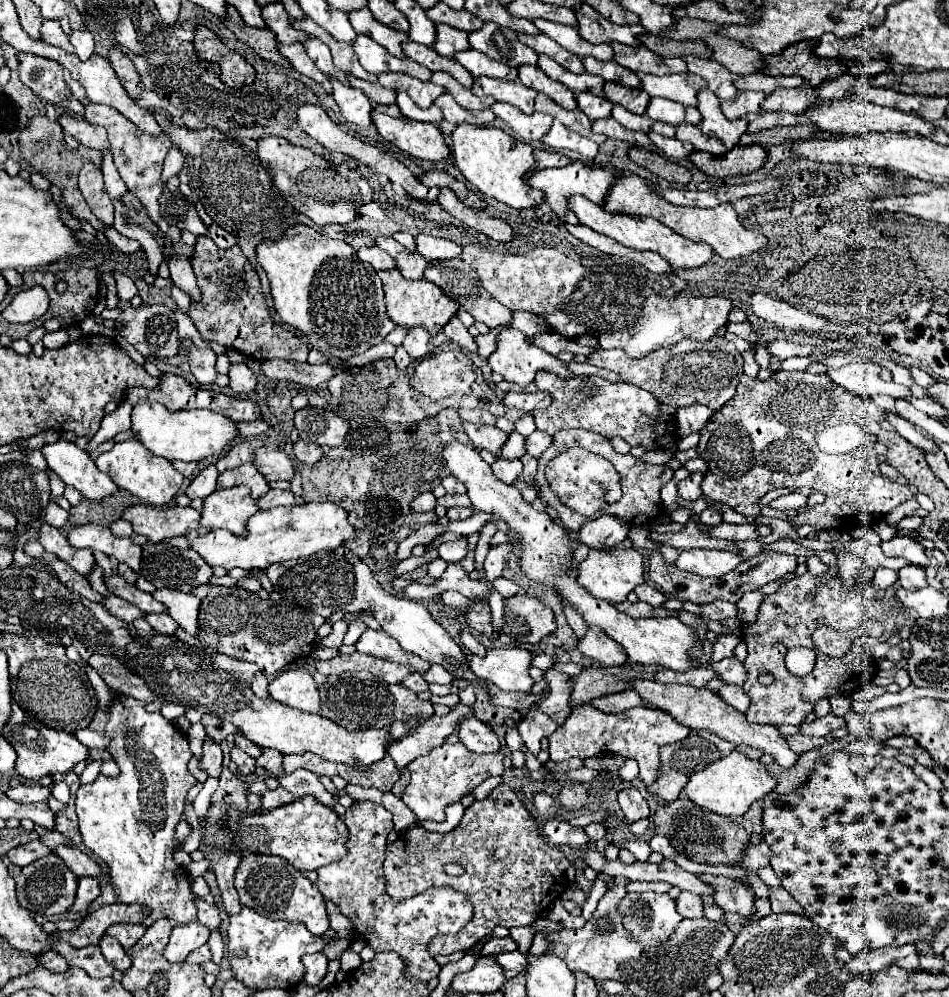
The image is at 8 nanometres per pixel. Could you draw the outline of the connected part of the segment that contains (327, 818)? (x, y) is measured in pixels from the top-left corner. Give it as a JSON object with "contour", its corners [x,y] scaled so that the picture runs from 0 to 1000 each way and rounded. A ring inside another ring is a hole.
{"contour":[[[328,797],[313,801],[307,807],[300,807],[296,811],[275,813],[271,817],[258,817],[246,811],[241,813],[239,829],[246,834],[248,850],[254,856],[264,854],[264,856],[294,858],[302,862],[317,876],[332,874],[340,868],[357,864],[366,856],[364,852],[368,840],[366,827],[349,809],[342,809]]]}

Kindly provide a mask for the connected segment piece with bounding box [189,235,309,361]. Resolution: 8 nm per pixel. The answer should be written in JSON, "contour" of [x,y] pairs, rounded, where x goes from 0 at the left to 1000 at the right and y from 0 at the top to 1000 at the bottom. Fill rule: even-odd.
{"contour":[[[208,238],[201,266],[214,298],[212,304],[201,304],[199,318],[214,340],[229,342],[231,346],[241,350],[250,350],[256,356],[269,358],[271,362],[281,362],[288,358],[323,362],[326,350],[317,342],[317,338],[288,324],[275,292],[273,276],[250,246],[231,250],[222,238]]]}

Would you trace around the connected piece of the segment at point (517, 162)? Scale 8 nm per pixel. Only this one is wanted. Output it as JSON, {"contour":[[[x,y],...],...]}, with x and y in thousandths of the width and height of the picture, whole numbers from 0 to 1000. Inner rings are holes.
{"contour":[[[488,123],[477,131],[477,159],[482,170],[496,182],[511,198],[524,200],[528,204],[534,204],[541,210],[557,210],[564,206],[570,206],[574,202],[574,196],[566,190],[562,190],[555,184],[555,178],[568,170],[564,155],[570,155],[570,170],[579,168],[595,168],[600,165],[600,157],[591,153],[570,151],[555,143],[543,141],[538,135],[534,135],[528,129],[519,127],[503,127]]]}

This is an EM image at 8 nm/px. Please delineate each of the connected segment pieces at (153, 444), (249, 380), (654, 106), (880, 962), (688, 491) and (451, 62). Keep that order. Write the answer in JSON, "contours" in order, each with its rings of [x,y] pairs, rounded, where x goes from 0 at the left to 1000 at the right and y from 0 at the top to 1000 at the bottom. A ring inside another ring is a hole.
{"contours":[[[[153,402],[140,408],[140,434],[146,436],[146,442],[163,456],[170,456],[178,462],[212,462],[224,456],[231,456],[248,438],[250,438],[250,424],[246,420],[216,412],[216,410],[201,410],[201,412],[178,412],[174,406],[165,402]]],[[[243,364],[241,368],[241,390],[248,394],[264,394],[269,390],[269,376],[258,364]]],[[[688,97],[684,101],[682,115],[688,121],[699,121],[699,123],[705,123],[711,127],[720,125],[720,123],[730,123],[730,125],[739,123],[739,113],[734,111],[734,107],[722,107],[718,103],[709,103],[709,101],[697,99],[697,97]]],[[[952,948],[952,950],[928,950],[928,952],[920,952],[920,954],[909,954],[905,958],[901,958],[895,966],[890,966],[890,970],[895,974],[926,974],[937,970],[943,962],[947,960],[956,960],[960,956],[966,956],[964,948]]],[[[728,474],[724,480],[720,480],[715,486],[713,486],[713,492],[715,492],[715,498],[720,498],[722,503],[732,503],[741,496],[739,492],[739,482],[741,482],[741,474]]],[[[435,41],[425,43],[425,51],[427,51],[427,55],[429,55],[431,59],[435,59],[437,63],[448,65],[448,67],[454,69],[454,71],[469,71],[469,73],[477,75],[488,87],[496,89],[496,85],[498,85],[498,75],[496,75],[486,63],[482,63],[479,59],[465,57],[465,55],[460,55],[454,47],[442,45],[442,43],[435,43]]]]}

